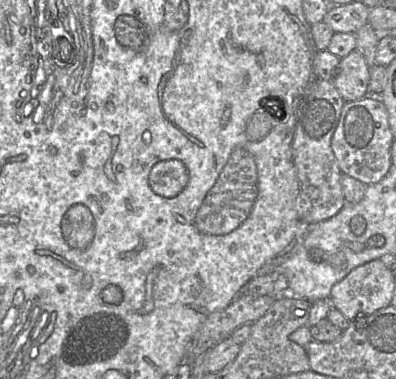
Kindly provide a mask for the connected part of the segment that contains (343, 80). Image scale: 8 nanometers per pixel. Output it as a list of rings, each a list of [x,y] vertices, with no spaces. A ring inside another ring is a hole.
[[[357,50],[341,58],[338,72],[332,79],[345,102],[352,102],[369,94],[371,68]]]

